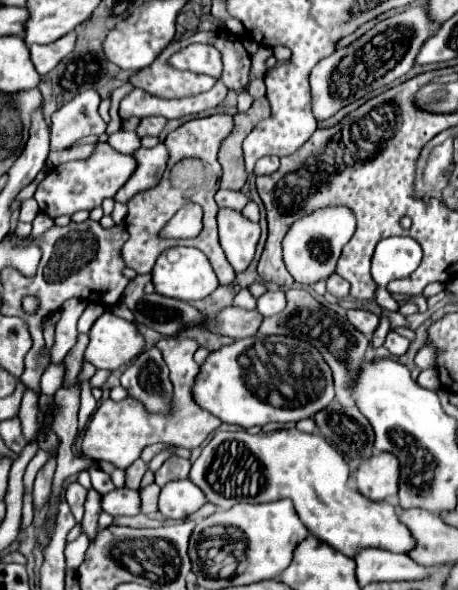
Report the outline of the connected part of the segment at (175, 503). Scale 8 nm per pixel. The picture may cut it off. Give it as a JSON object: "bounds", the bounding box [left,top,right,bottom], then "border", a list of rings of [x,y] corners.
{"bounds":[159,480,205,520],"border":[[[191,480],[169,482],[159,492],[159,512],[171,520],[183,520],[205,504],[203,492]]]}

